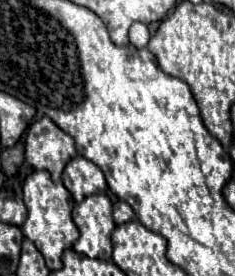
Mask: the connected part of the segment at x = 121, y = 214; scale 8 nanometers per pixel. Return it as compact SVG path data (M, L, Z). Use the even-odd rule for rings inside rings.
M117 201L113 205L113 219L115 219L115 225L127 223L127 221L133 219L133 209L125 201Z

